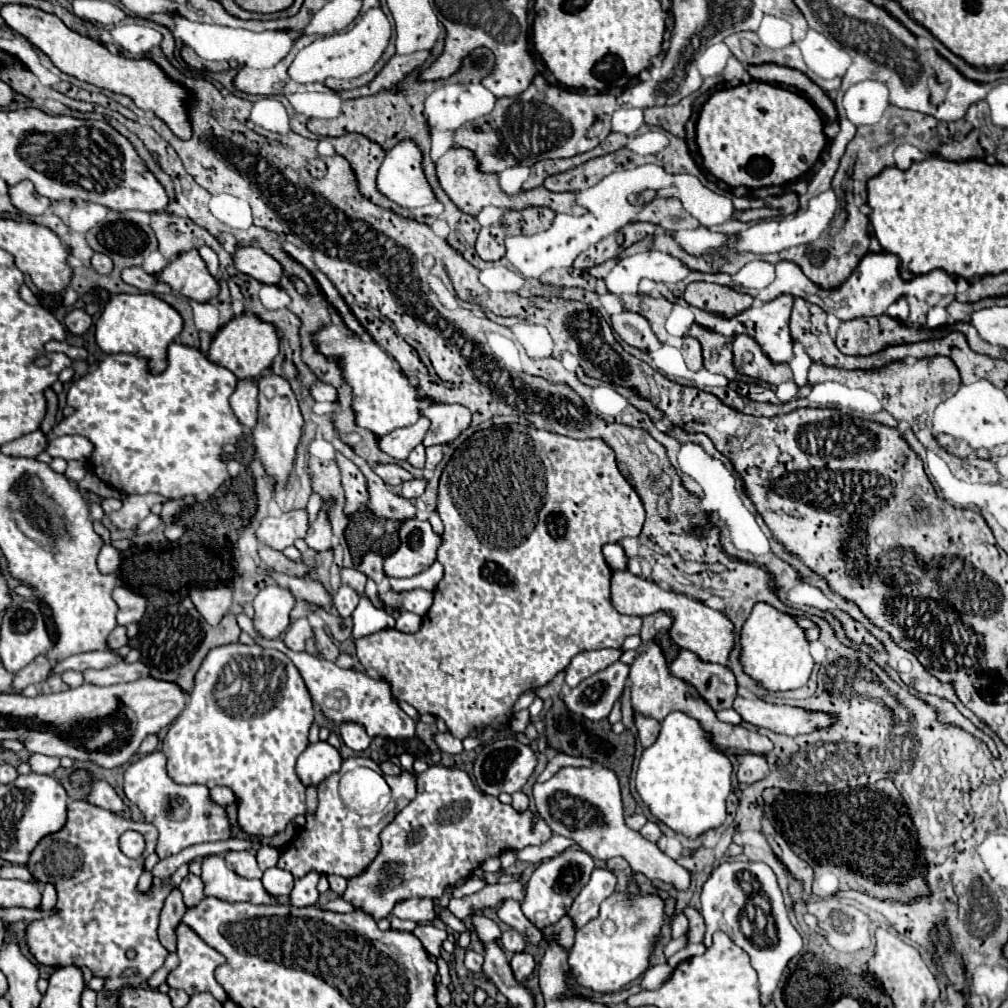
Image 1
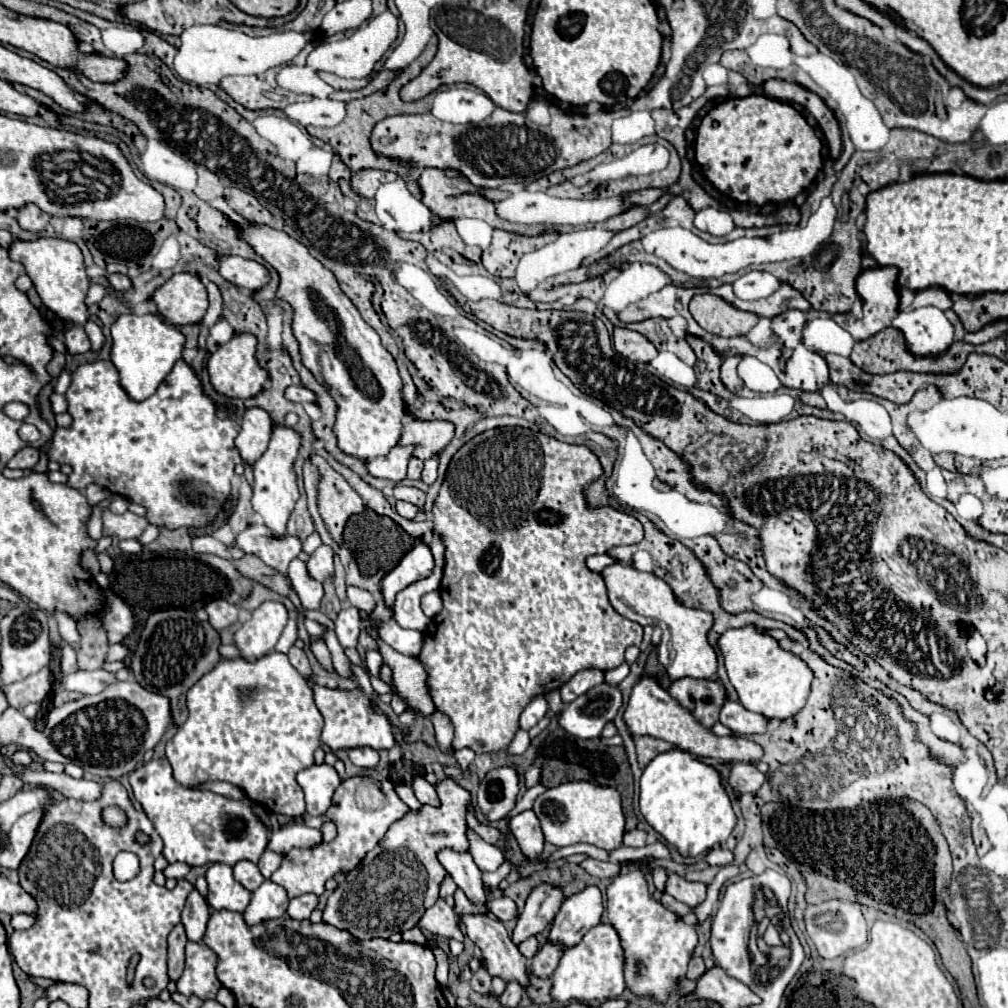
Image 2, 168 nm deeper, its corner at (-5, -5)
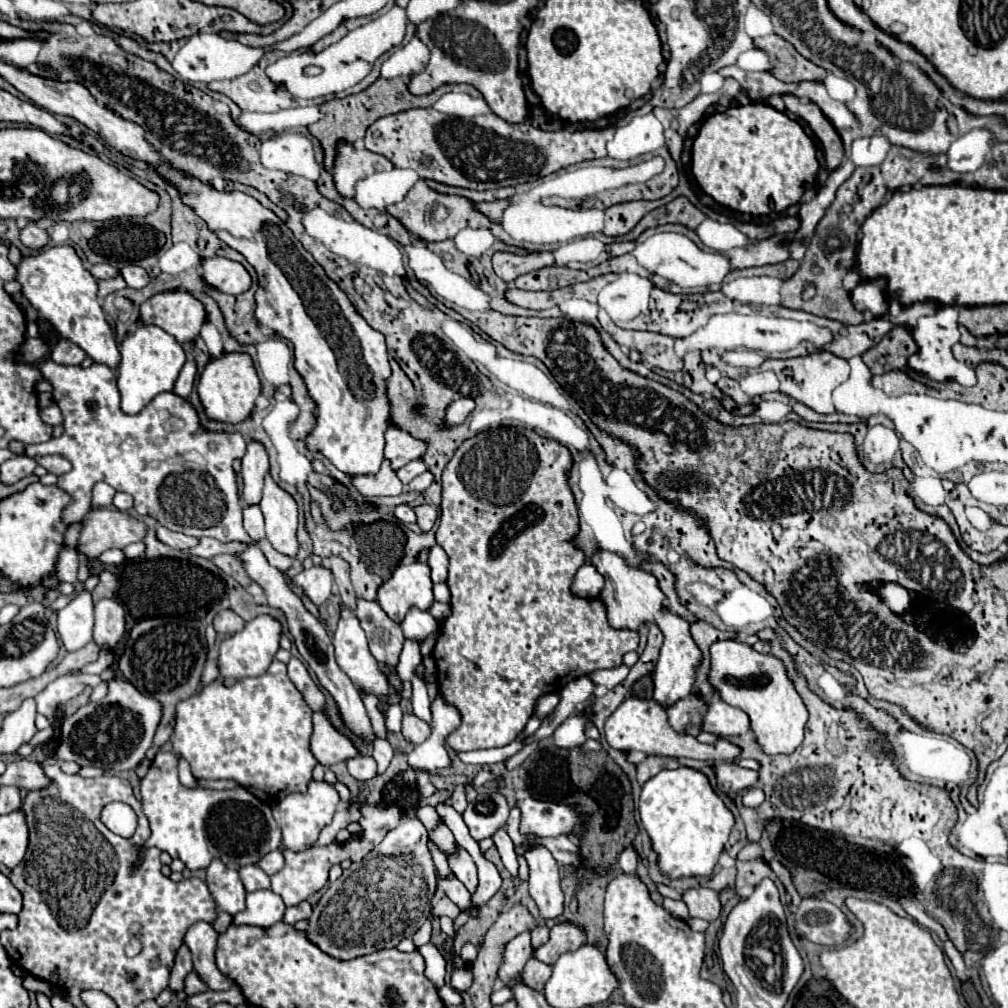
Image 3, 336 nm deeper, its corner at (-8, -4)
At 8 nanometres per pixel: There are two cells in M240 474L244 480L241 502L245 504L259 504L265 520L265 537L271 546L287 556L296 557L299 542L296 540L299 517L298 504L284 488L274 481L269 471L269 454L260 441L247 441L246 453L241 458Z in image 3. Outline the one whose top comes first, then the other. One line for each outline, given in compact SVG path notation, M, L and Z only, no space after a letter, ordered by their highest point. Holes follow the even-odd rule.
M247 441L246 453L241 460L240 474L244 480L241 502L259 504L264 477L270 467L268 451L260 441Z
M267 471L263 482L259 508L265 520L265 537L271 546L287 556L296 557L299 517L298 504Z

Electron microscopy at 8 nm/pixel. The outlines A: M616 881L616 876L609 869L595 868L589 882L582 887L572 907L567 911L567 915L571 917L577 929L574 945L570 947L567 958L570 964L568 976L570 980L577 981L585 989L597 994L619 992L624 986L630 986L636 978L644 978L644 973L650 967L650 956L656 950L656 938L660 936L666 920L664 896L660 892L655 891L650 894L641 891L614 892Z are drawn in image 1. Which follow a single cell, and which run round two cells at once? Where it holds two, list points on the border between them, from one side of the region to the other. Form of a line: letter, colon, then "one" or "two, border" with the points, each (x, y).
A: two, border (614, 892), (599, 904), (598, 915), (577, 929)

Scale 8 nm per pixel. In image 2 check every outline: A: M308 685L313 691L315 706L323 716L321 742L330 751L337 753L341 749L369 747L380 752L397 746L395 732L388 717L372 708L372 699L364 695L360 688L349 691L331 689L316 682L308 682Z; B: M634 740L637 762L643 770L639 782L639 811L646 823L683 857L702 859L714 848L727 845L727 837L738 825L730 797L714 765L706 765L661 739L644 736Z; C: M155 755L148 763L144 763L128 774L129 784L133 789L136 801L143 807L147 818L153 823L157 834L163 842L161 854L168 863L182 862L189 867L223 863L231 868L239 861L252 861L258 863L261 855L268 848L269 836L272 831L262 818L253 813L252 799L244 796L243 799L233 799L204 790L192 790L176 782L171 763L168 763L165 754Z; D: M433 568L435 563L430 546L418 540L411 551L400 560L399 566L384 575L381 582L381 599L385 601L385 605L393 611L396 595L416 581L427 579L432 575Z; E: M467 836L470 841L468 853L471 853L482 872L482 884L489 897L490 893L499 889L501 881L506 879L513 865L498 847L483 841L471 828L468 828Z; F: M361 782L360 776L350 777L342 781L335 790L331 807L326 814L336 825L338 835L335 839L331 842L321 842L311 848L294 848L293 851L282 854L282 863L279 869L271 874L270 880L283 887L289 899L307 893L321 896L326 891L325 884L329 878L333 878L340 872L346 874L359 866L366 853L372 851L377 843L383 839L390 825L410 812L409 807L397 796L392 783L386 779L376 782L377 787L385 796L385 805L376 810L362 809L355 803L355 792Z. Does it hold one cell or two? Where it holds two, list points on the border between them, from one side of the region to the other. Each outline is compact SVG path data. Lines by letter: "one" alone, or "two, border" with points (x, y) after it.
A: one
B: two, border (673, 748), (665, 752), (659, 752), (644, 769)
C: one
D: one
E: two, border (508, 860), (492, 871), (484, 870), (482, 872)
F: one

